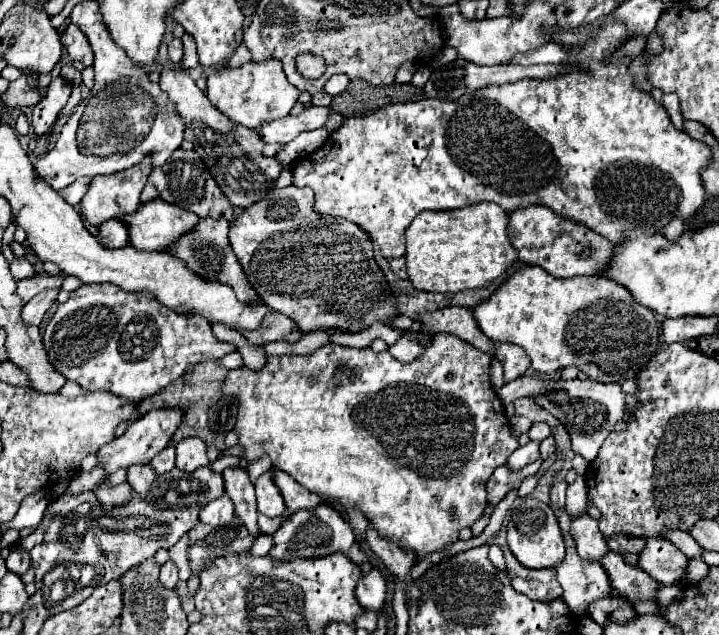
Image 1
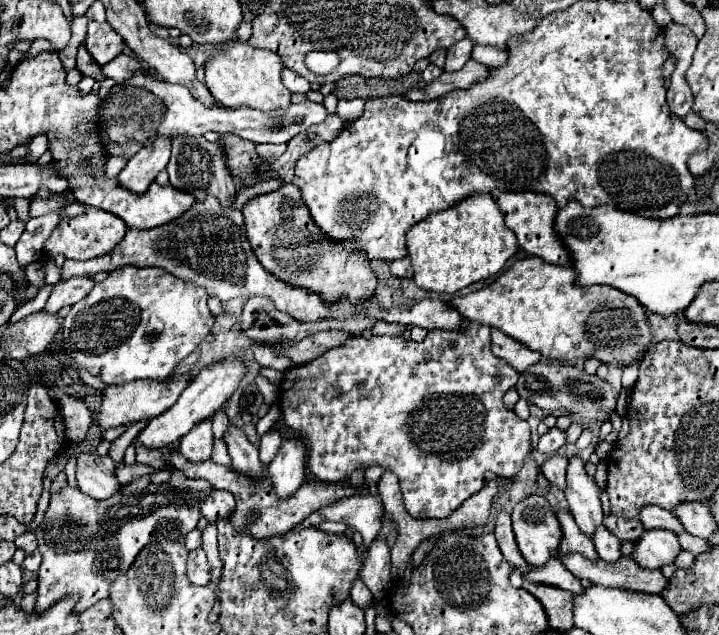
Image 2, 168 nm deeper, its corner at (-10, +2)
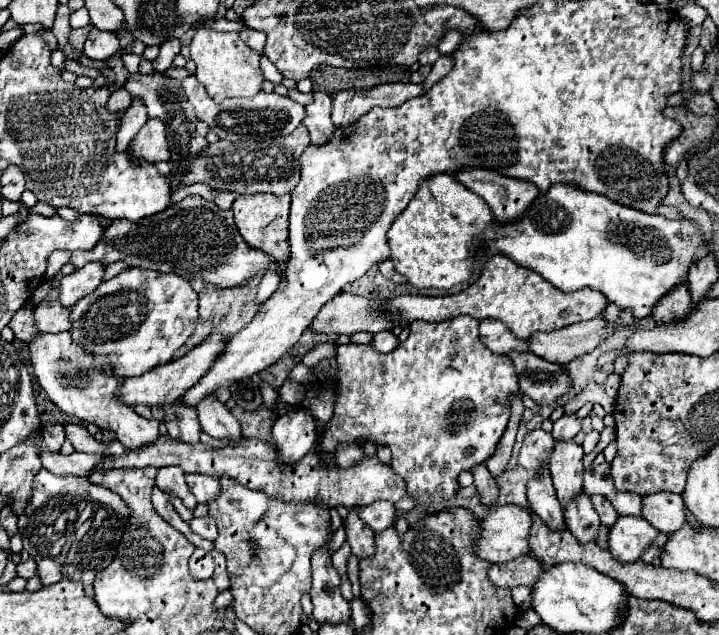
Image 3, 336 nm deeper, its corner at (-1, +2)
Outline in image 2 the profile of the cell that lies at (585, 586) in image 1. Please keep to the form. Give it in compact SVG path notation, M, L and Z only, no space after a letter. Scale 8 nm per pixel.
M558 510L556 518L562 526L562 540L560 540L560 554L568 554L568 552L580 552L586 558L596 560L596 550L594 544L588 536L584 536L584 532L580 532L580 528L576 528L576 522L572 520L572 514L568 510Z

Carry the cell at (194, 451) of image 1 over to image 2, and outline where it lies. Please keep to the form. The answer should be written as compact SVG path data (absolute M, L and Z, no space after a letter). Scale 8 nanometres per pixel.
M204 420L180 438L180 454L186 456L190 462L204 462L212 456L212 442L212 424L210 420Z

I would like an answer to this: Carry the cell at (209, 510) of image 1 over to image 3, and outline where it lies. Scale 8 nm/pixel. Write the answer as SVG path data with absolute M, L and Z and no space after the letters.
M185 474L187 486L189 490L195 494L199 504L209 504L211 500L215 500L221 492L221 484L219 478L215 476L199 476L199 474Z

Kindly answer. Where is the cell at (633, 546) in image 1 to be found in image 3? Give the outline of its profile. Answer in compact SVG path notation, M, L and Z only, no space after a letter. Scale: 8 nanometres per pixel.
M591 496L591 502L593 502L595 512L601 518L601 524L607 526L607 528L611 528L617 522L617 518L619 518L619 514L613 508L613 504L605 496Z

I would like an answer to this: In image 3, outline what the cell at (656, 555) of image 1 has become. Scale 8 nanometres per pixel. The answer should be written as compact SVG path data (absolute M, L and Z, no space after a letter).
M621 516L615 522L615 528L609 530L609 552L619 562L635 562L651 548L657 534L657 528L651 528L645 518Z

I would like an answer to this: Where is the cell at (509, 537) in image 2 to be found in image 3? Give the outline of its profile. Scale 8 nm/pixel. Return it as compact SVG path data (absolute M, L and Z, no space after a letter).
M481 464L479 468L475 468L471 472L475 476L475 486L479 490L479 496L481 496L483 506L491 508L497 502L497 496L499 496L499 488L495 484L495 478L487 472L487 466L485 464Z

